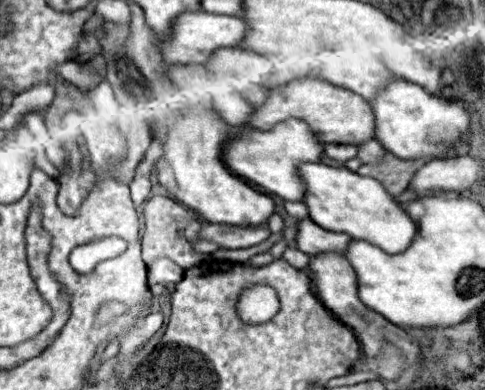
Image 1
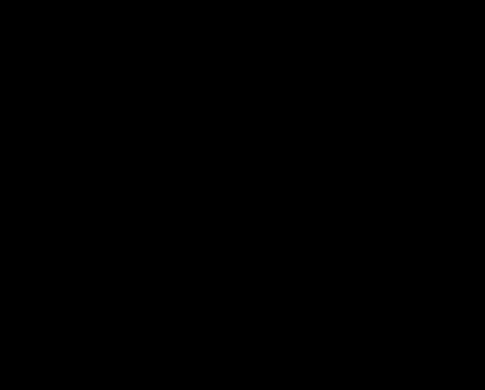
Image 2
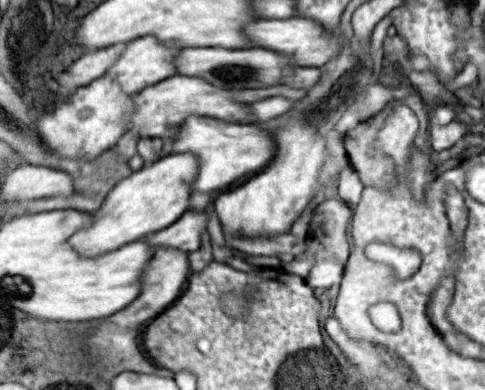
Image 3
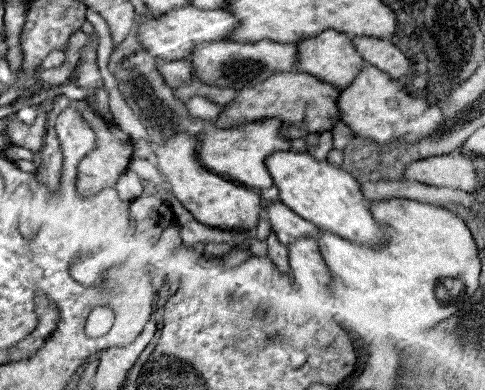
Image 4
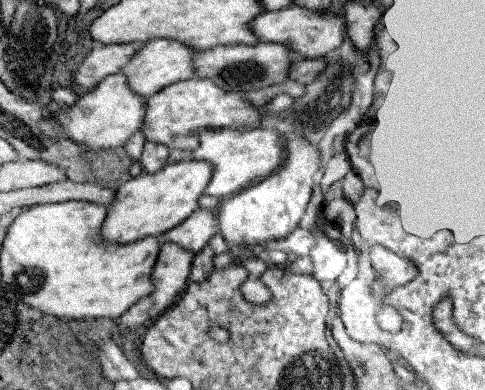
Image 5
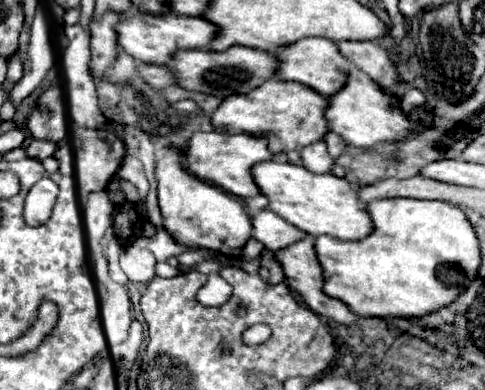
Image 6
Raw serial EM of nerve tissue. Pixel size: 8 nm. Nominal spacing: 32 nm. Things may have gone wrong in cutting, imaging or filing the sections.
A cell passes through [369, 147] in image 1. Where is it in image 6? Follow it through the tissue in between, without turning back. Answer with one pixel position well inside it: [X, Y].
[336, 146]

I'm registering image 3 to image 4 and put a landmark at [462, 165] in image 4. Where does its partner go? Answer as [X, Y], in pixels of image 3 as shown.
[15, 177]

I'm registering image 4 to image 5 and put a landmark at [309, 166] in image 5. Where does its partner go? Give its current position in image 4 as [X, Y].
[171, 168]

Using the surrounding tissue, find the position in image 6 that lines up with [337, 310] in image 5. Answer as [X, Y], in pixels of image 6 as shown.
[134, 312]

